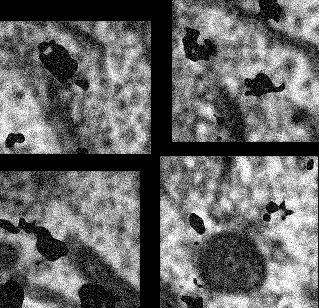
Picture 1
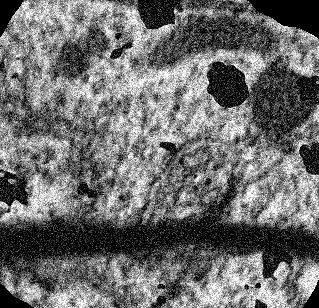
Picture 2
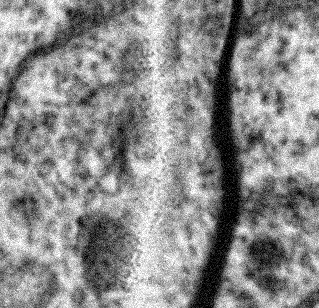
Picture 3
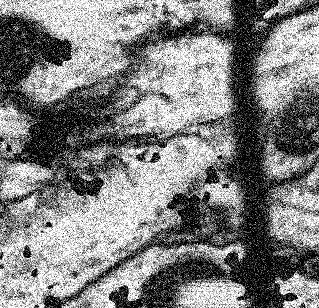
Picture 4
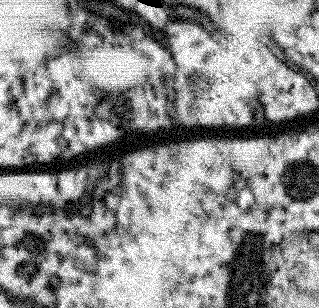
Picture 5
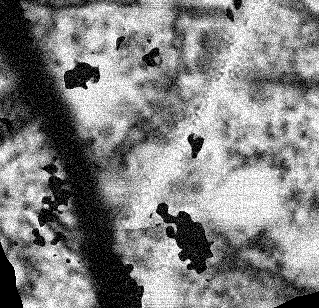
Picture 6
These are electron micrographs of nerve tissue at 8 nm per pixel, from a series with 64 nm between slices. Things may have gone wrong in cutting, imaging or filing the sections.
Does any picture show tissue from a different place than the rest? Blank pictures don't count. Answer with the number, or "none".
4

